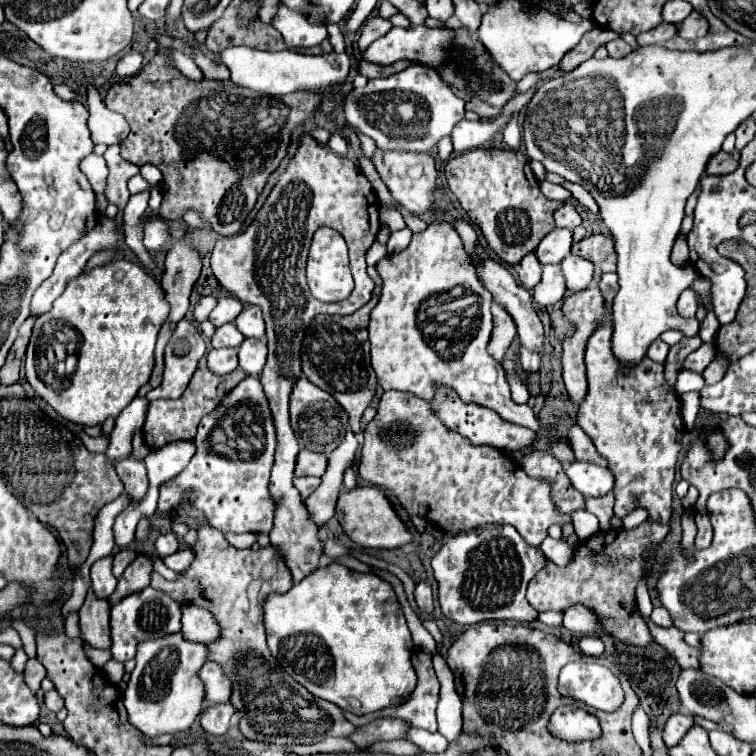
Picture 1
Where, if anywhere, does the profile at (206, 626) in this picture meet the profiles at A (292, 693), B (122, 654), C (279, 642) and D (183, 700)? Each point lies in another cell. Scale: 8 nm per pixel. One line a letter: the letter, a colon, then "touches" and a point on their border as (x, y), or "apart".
A: touches (214, 617)
B: touches (181, 618)
C: apart
D: touches (192, 641)

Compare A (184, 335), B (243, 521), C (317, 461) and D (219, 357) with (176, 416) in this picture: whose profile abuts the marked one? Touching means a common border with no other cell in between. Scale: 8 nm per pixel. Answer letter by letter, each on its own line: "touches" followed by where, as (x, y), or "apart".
A: touches (182, 392)
B: touches (216, 406)
C: apart
D: touches (217, 373)

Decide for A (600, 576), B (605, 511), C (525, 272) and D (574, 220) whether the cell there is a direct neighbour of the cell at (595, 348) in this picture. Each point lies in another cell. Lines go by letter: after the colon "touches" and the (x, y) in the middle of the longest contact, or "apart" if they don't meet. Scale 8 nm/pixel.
A: touches (658, 522)
B: touches (614, 501)
C: apart
D: apart

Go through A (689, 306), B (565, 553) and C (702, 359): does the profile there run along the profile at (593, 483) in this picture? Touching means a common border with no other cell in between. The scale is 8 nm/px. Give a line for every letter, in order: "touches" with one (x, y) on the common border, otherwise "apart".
A: apart
B: apart
C: apart

